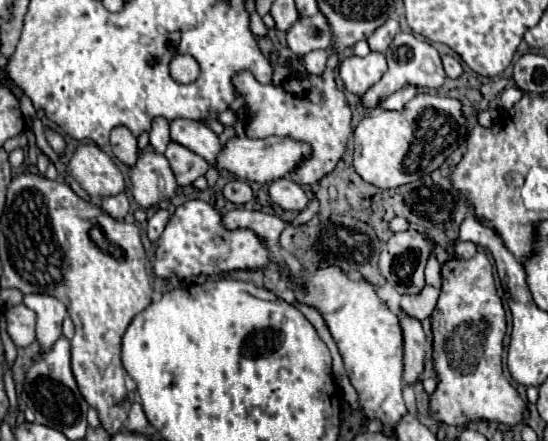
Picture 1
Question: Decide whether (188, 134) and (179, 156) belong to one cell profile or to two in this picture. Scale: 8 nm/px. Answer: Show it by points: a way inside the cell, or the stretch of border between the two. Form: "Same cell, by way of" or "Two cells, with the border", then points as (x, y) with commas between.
Two cells, with the border (171, 139), (203, 157), (209, 164), (209, 167)

